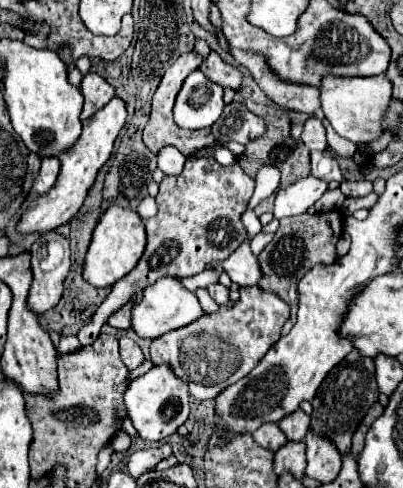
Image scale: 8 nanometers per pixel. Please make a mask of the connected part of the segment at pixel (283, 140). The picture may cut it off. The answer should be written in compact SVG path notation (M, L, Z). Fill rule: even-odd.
M243 99L243 105L255 113L257 117L263 117L265 119L265 133L247 143L245 145L245 151L243 155L239 155L239 165L241 169L249 175L249 177L255 177L255 171L263 165L275 165L279 171L281 171L281 187L289 187L293 185L295 181L299 181L301 177L307 177L311 173L311 167L309 167L309 149L301 143L301 141L295 141L291 135L289 135L289 127L291 127L291 119L289 119L289 113L285 109L277 109L277 107L269 107L269 105L259 105L251 99Z

